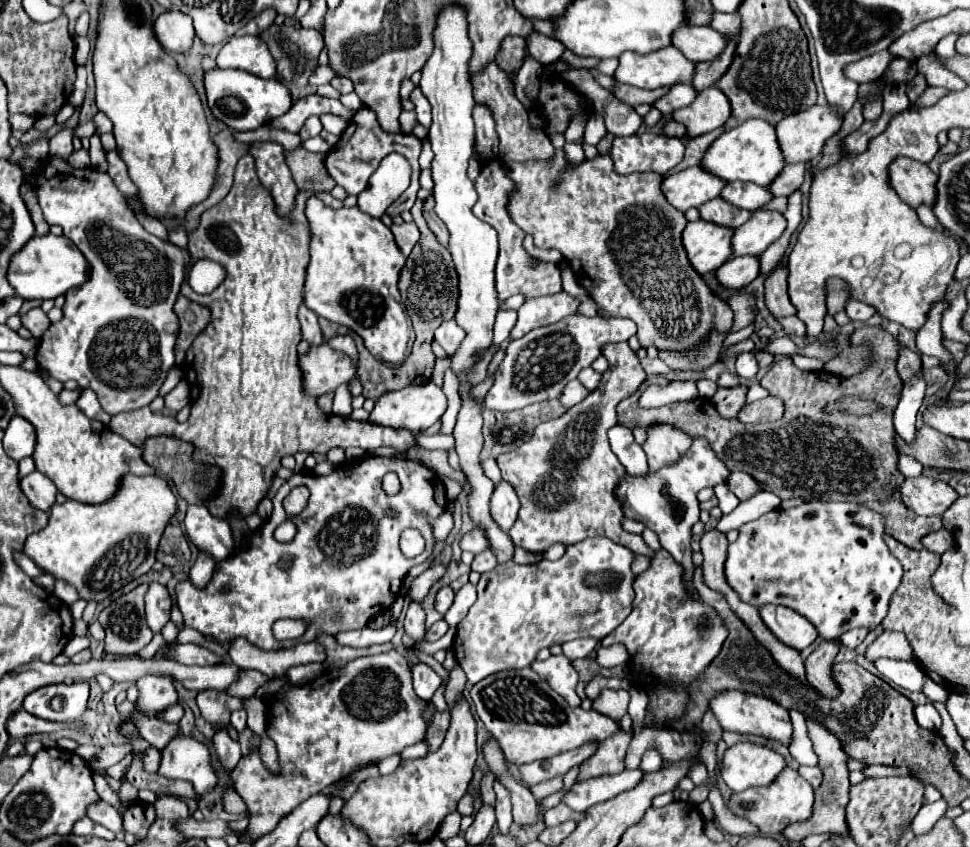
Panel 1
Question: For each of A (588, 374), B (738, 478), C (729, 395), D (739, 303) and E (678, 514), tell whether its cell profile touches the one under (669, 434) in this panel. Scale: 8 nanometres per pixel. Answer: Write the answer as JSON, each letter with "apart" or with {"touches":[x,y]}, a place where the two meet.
{"A":"apart","B":"apart","C":"apart","D":"apart","E":{"touches":[674,460]}}

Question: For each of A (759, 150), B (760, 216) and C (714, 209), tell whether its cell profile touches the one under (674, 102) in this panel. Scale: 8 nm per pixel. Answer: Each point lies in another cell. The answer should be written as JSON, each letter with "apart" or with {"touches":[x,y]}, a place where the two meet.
{"A":"apart","B":"apart","C":"apart"}

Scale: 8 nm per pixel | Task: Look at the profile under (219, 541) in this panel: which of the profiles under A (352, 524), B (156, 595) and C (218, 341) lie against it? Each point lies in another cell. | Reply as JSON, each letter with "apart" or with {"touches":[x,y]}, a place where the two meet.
{"A":{"touches":[225,557]},"B":"apart","C":{"touches":[213,514]}}

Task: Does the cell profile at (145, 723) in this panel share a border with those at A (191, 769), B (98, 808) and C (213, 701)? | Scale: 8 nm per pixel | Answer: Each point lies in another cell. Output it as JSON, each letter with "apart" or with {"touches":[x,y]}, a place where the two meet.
{"A":{"touches":[167,742]},"B":"apart","C":"apart"}

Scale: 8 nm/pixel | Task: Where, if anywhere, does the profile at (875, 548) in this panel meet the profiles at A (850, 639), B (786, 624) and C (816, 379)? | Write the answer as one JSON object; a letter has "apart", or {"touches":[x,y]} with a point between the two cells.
{"A":{"touches":[852,629]},"B":{"touches":[795,611]},"C":{"touches":[855,503]}}

